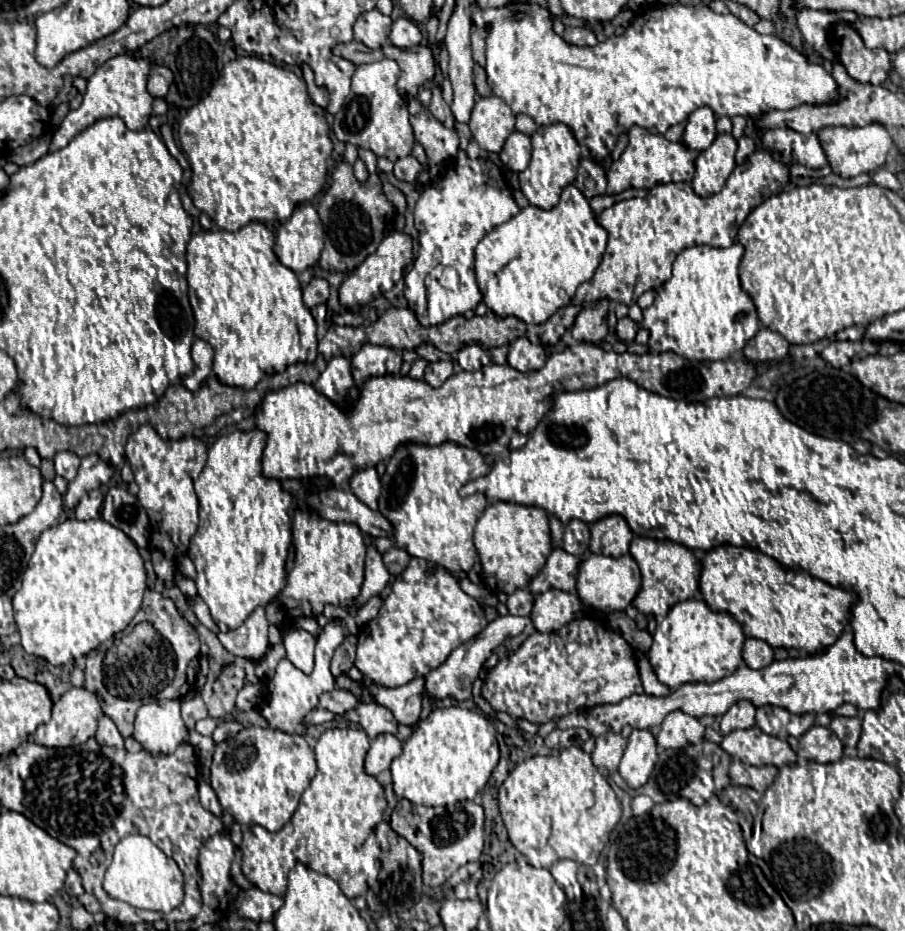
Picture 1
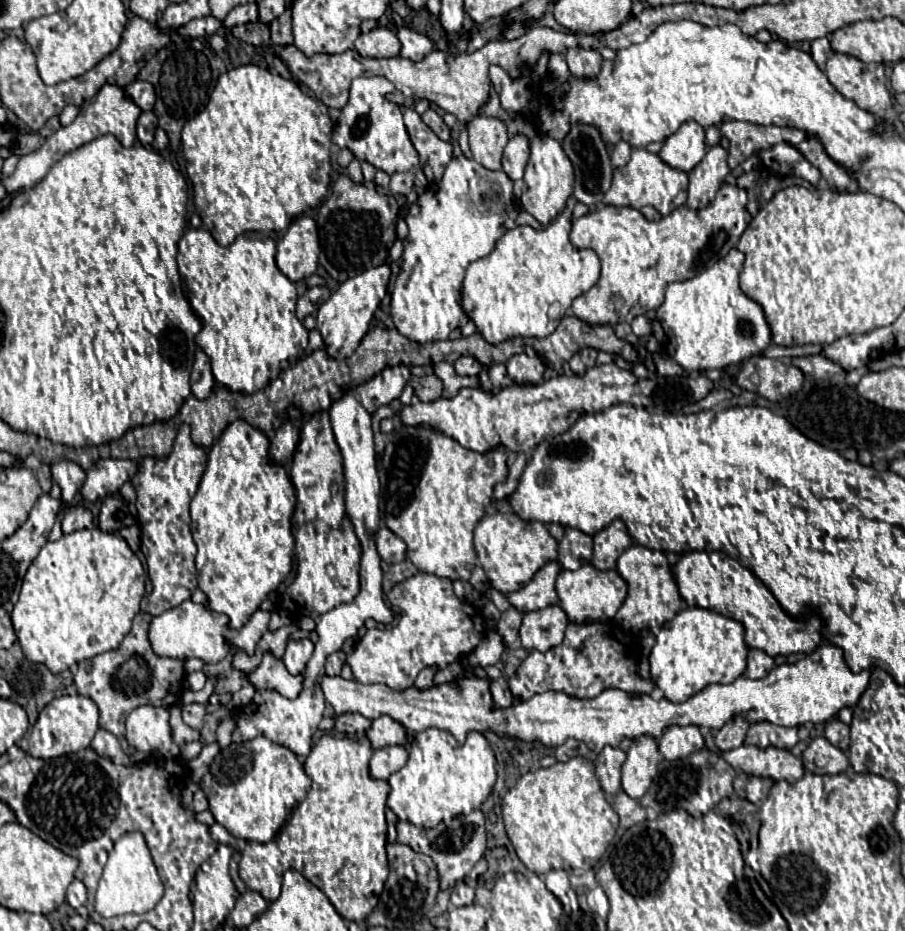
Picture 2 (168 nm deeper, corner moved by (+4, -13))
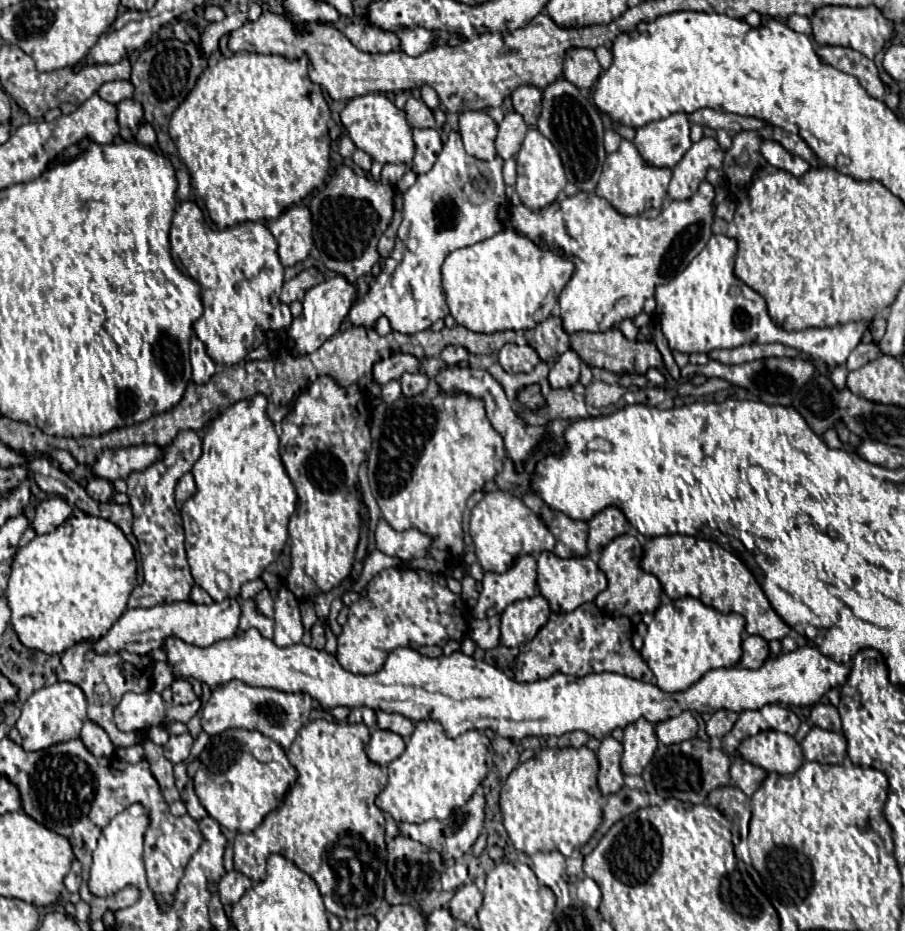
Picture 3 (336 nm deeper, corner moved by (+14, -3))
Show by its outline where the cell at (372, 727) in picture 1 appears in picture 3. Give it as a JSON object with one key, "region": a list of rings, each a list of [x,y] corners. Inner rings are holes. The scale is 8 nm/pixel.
{"region":[[[376,711],[376,719],[378,719],[378,727],[380,729],[388,729],[398,733],[400,737],[410,737],[410,733],[414,731],[414,723],[398,713],[386,713],[386,711]]]}

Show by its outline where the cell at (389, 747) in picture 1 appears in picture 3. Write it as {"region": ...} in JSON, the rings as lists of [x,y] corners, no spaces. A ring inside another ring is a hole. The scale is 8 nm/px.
{"region":[[[376,729],[370,737],[370,743],[366,745],[368,759],[380,767],[386,767],[402,753],[404,753],[404,739],[392,731]]]}

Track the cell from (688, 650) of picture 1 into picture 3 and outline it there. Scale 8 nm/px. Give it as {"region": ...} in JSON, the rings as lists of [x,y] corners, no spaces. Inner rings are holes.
{"region":[[[684,597],[660,605],[642,645],[642,659],[656,677],[656,685],[666,693],[688,689],[704,673],[718,667],[734,667],[742,657],[744,617],[738,613],[720,613],[694,597]]]}

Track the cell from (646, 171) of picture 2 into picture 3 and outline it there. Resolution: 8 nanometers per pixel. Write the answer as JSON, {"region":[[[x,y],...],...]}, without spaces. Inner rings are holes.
{"region":[[[622,139],[616,153],[608,155],[604,161],[602,177],[596,185],[596,195],[608,199],[622,215],[640,215],[642,211],[656,207],[660,209],[664,199],[668,197],[668,183],[672,179],[672,171],[666,167],[648,165],[632,141]]]}

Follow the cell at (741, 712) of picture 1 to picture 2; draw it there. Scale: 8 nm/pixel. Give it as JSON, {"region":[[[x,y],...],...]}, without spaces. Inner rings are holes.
{"region":[[[734,717],[730,719],[718,733],[716,733],[716,745],[720,751],[730,751],[736,749],[744,743],[746,731],[748,731],[750,723],[744,717]]]}

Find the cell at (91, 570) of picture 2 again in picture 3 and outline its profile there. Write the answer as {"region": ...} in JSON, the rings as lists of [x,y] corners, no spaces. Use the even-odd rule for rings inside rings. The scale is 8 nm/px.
{"region":[[[84,514],[66,519],[56,531],[36,535],[28,545],[20,547],[12,575],[6,589],[8,607],[12,611],[12,629],[18,639],[32,649],[44,651],[46,655],[64,653],[80,641],[96,641],[116,619],[126,611],[128,597],[136,587],[136,559],[130,541],[124,533],[108,519]]]}

